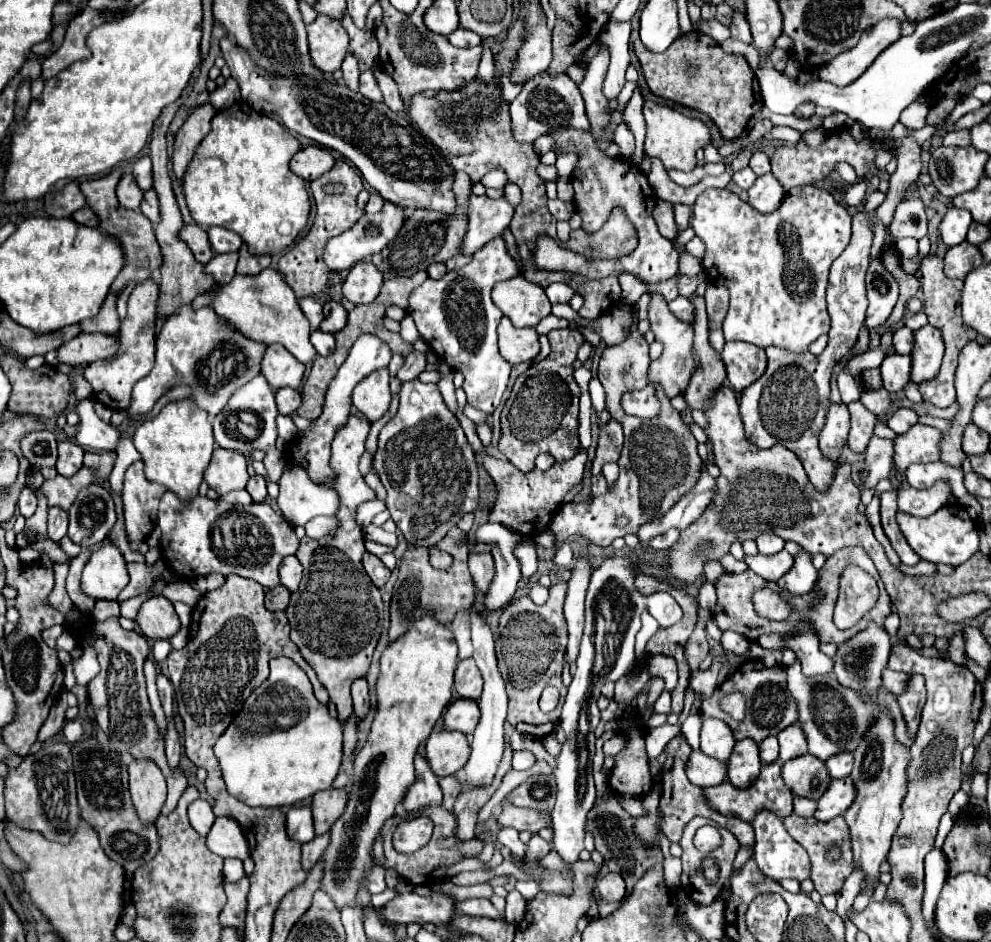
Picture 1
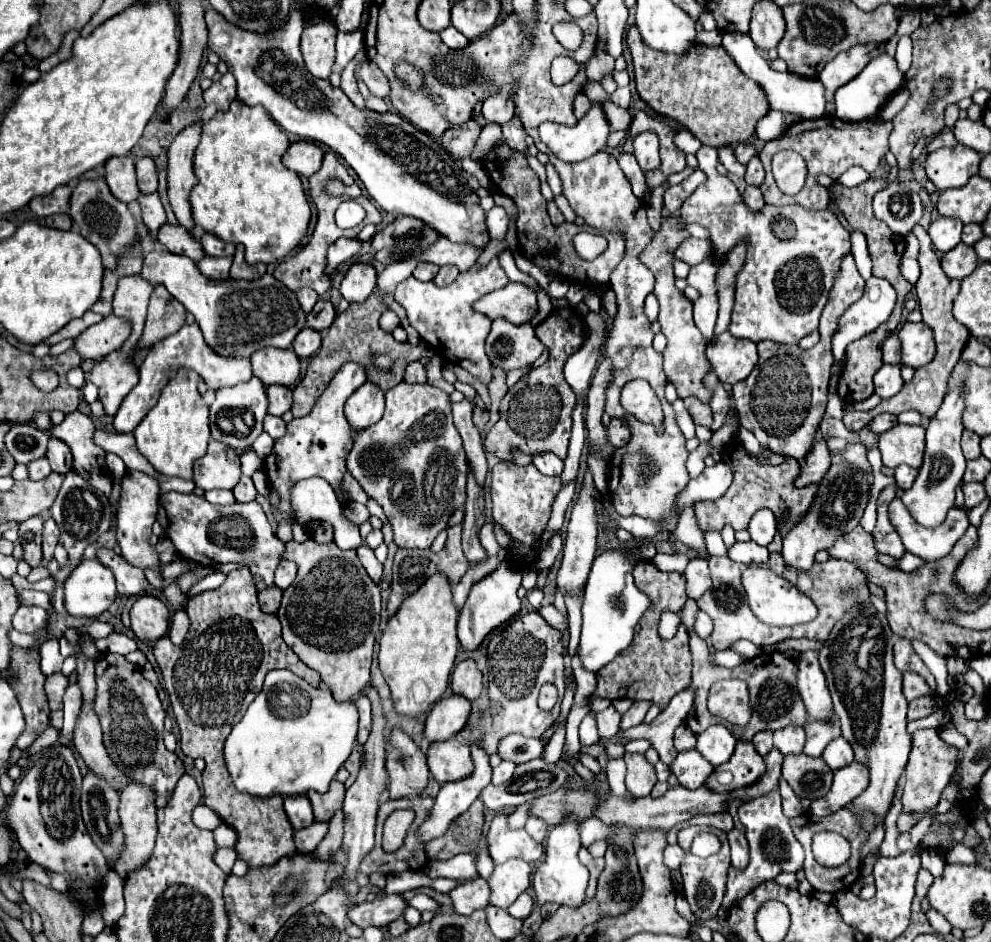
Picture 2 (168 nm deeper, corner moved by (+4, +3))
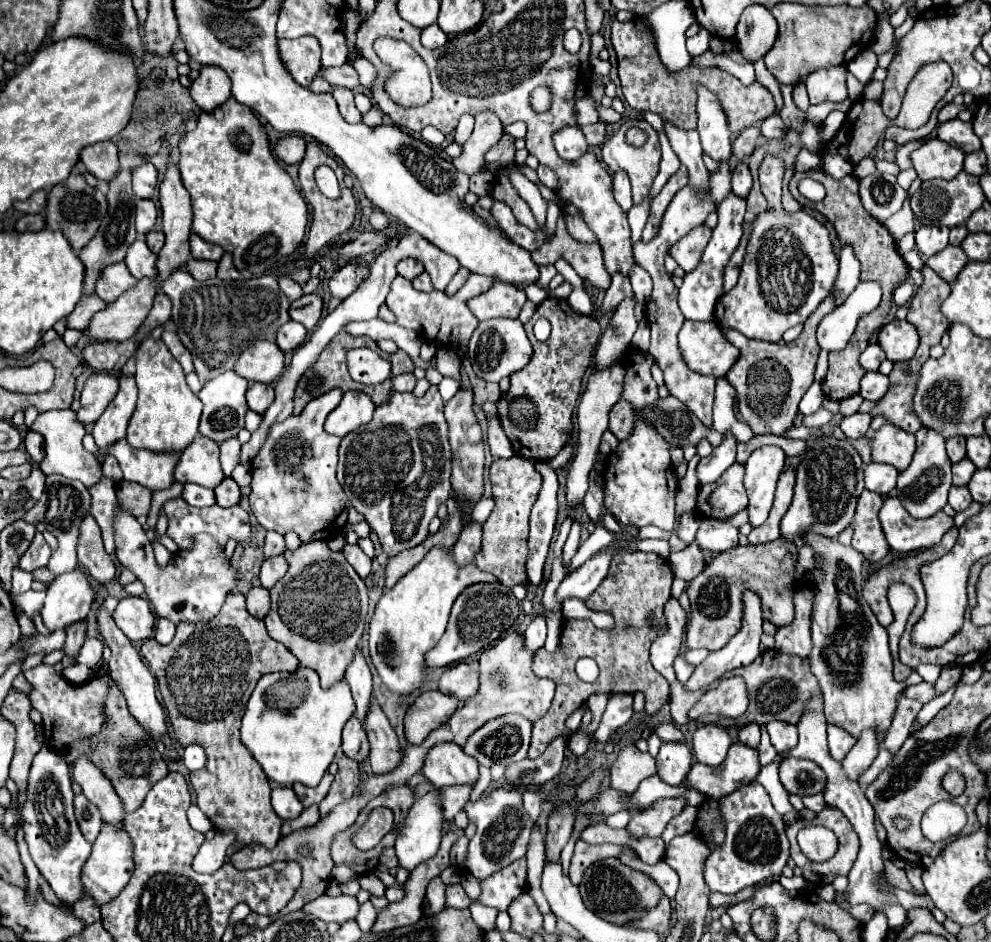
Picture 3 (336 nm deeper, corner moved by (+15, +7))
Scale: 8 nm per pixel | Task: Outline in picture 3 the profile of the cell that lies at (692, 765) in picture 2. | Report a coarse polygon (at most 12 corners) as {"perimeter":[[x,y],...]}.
{"perimeter":[[662,743],[656,757],[658,775],[680,785],[692,753],[686,743]]}

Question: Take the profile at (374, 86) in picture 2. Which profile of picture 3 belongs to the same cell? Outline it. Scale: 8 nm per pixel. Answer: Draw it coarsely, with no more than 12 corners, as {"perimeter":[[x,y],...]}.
{"perimeter":[[350,63],[322,69],[330,85],[358,89],[358,73]]}

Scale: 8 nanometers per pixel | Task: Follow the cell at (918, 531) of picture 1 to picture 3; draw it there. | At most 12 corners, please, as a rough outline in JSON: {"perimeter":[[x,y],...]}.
{"perimeter":[[886,497],[880,523],[892,551],[938,545],[954,517],[938,511],[912,519],[898,497]]}

